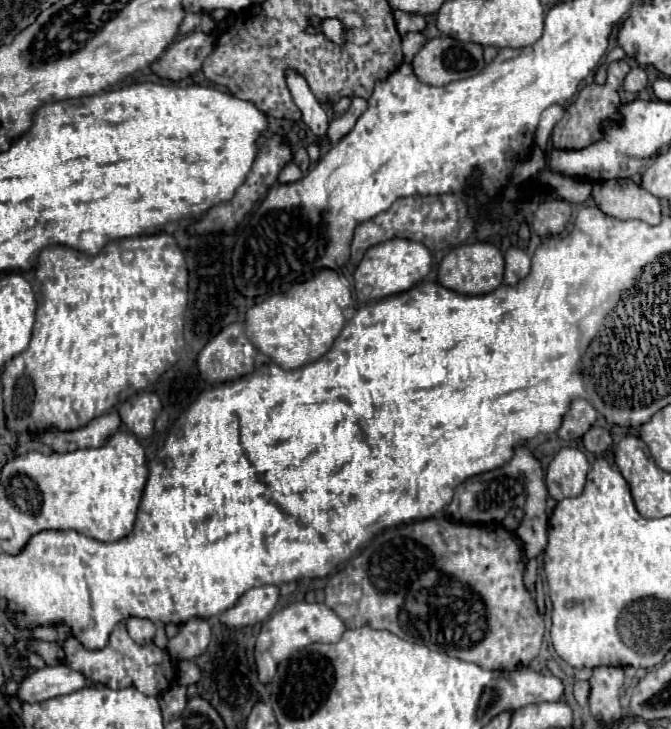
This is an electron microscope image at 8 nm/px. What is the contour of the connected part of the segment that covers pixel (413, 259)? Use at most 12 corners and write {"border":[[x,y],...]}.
{"border":[[388,239],[354,271],[360,301],[408,291],[430,273],[430,251]]}

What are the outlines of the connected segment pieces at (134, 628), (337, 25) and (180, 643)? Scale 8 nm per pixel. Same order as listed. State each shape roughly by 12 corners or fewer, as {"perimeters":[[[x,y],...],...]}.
{"perimeters":[[[128,617],[126,627],[138,645],[152,643],[156,627],[150,619]],[[324,21],[320,29],[330,41],[342,43],[342,23]],[[190,619],[168,641],[172,661],[196,659],[210,643],[210,623]]]}

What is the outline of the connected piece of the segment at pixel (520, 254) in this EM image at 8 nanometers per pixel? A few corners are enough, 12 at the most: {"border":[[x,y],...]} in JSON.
{"border":[[510,247],[504,259],[506,285],[530,273],[530,257]]}

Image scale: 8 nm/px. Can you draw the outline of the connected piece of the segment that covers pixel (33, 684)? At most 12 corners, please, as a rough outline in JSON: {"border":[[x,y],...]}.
{"border":[[46,665],[24,677],[16,697],[42,703],[90,683],[66,665]]}

